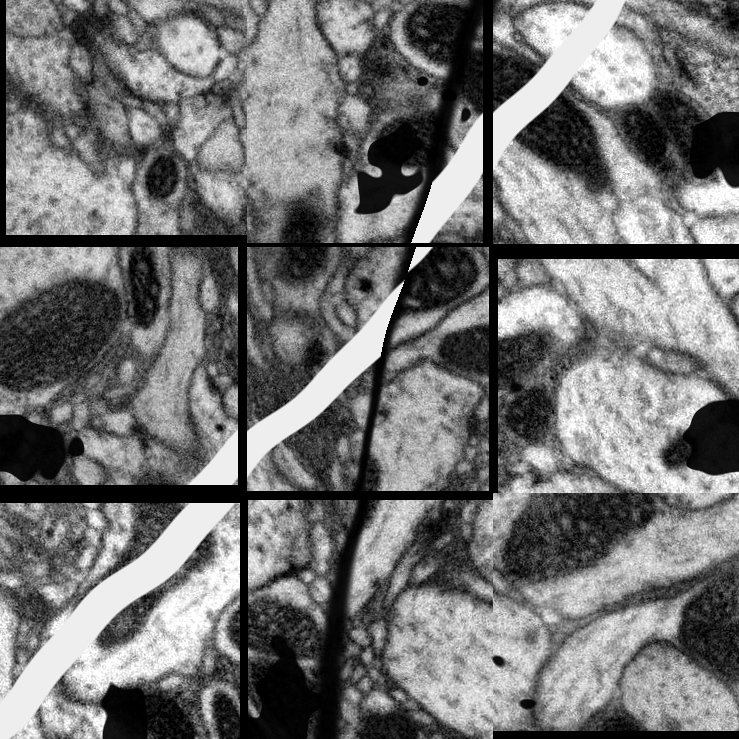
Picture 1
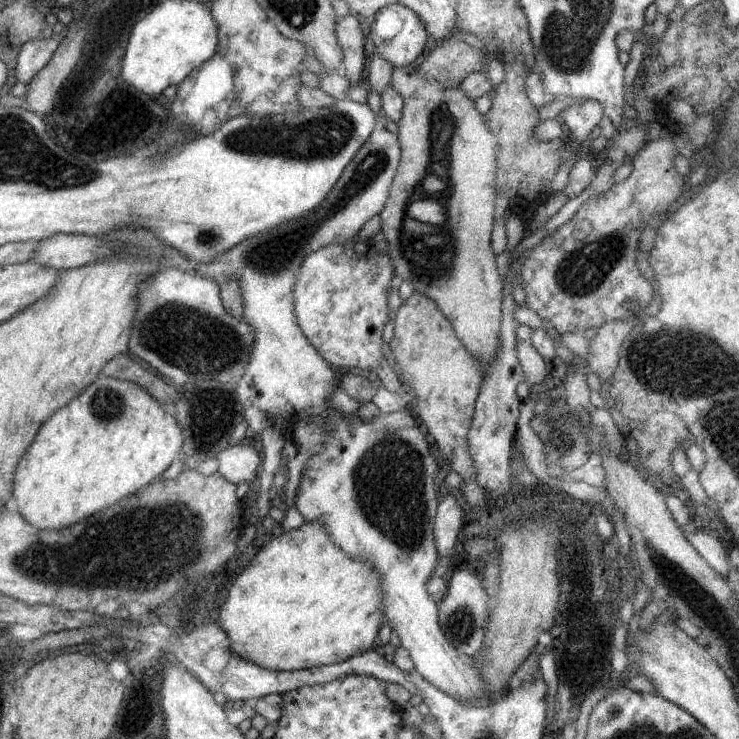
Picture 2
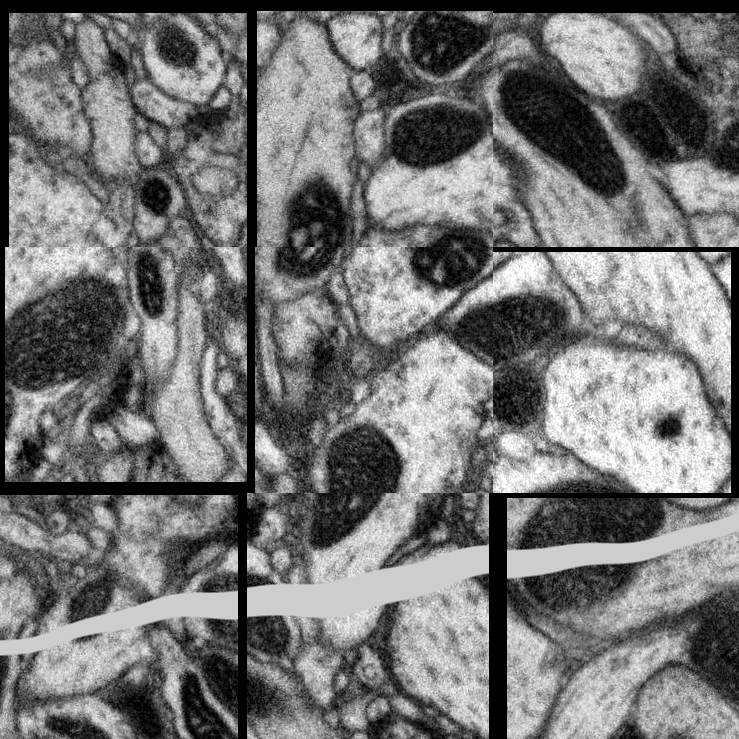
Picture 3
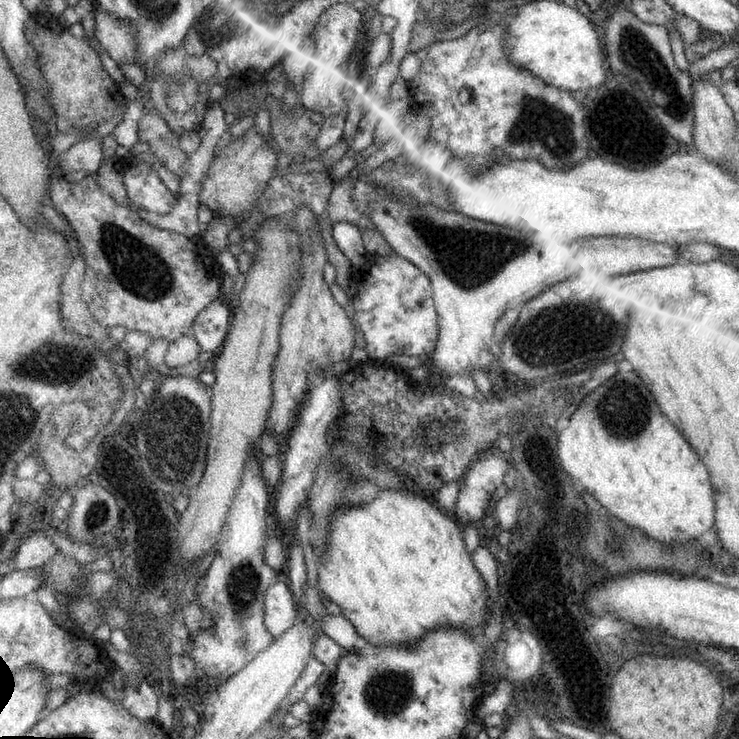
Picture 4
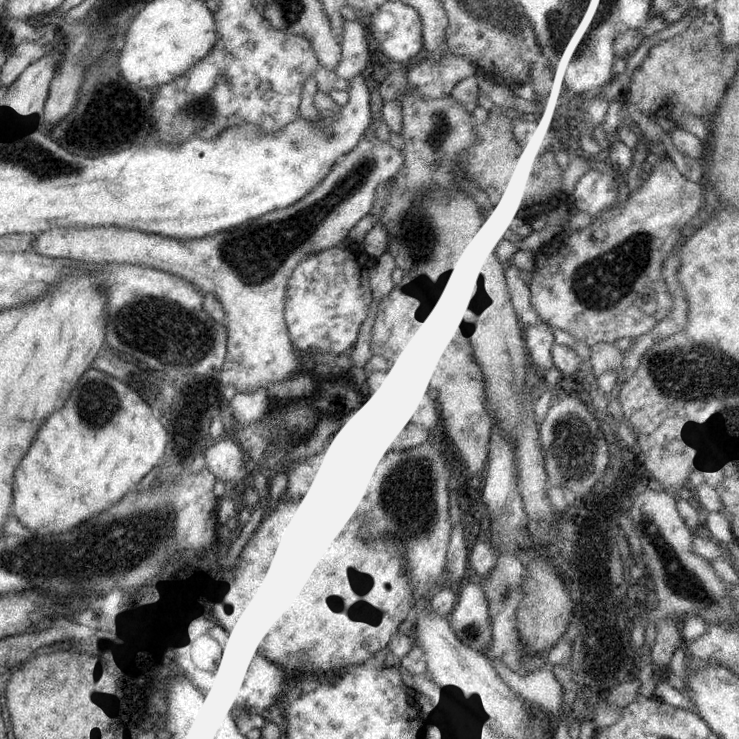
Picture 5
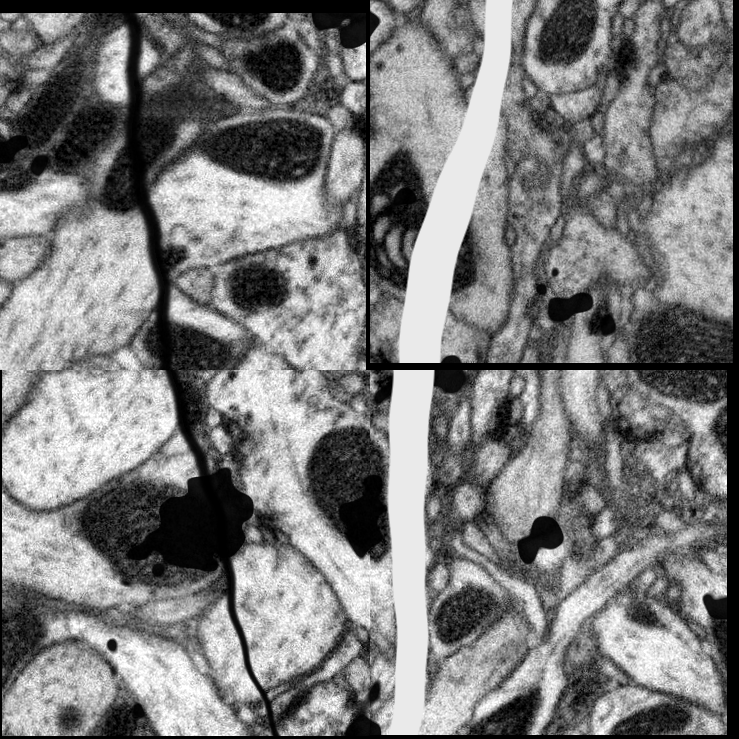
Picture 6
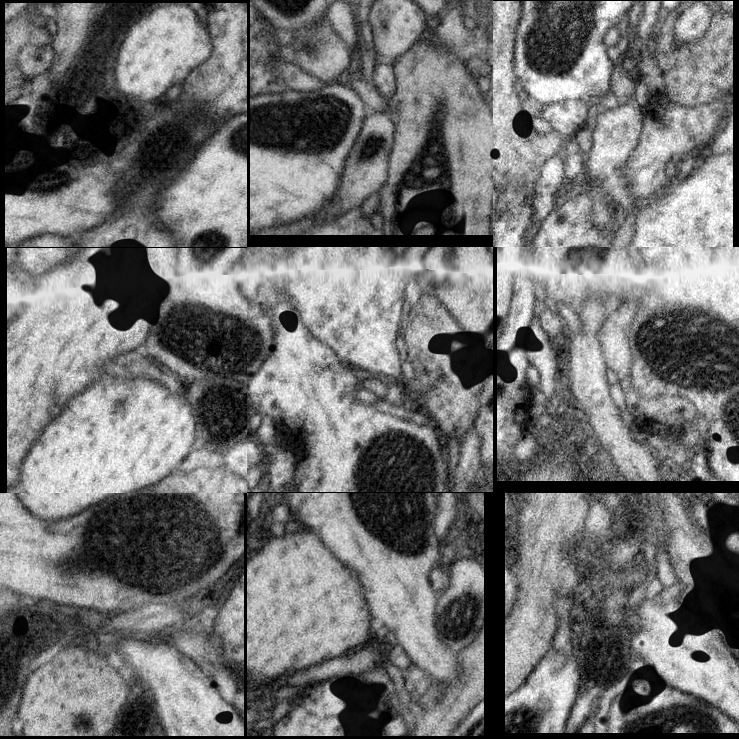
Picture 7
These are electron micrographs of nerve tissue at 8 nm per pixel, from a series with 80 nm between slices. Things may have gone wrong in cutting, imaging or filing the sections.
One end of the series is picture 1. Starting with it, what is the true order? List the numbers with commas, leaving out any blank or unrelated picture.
1, 3, 6, 7, 2, 5, 4

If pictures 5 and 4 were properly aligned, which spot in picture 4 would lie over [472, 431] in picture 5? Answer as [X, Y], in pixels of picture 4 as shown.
[279, 420]

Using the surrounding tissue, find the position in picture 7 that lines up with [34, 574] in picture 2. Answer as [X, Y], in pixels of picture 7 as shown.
[38, 570]

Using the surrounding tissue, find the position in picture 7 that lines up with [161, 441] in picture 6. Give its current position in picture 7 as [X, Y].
[178, 450]

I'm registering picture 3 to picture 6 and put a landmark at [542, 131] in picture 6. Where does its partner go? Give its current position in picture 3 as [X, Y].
[205, 141]

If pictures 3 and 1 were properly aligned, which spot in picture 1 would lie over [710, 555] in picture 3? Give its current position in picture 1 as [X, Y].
[700, 542]

